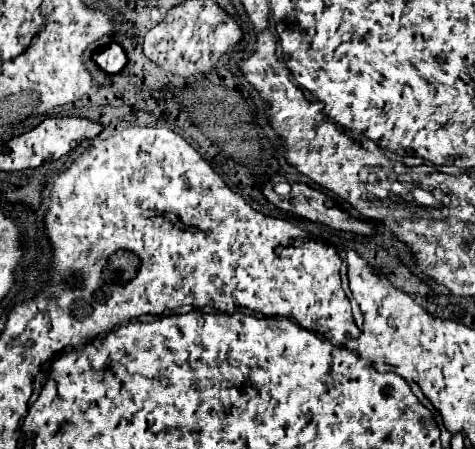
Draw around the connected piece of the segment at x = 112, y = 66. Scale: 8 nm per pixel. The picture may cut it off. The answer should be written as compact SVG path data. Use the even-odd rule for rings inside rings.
M112 42L112 44L108 44L108 46L98 48L98 50L92 54L92 60L94 60L104 72L108 72L108 74L118 74L118 72L126 66L126 62L128 62L126 52L124 52L122 46L118 46L118 42Z

